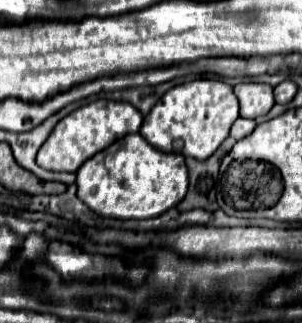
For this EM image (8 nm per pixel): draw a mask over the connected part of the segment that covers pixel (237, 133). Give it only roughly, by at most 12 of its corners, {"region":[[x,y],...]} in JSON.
{"region":[[237,118],[231,126],[235,140],[245,138],[257,126],[255,120]]}

